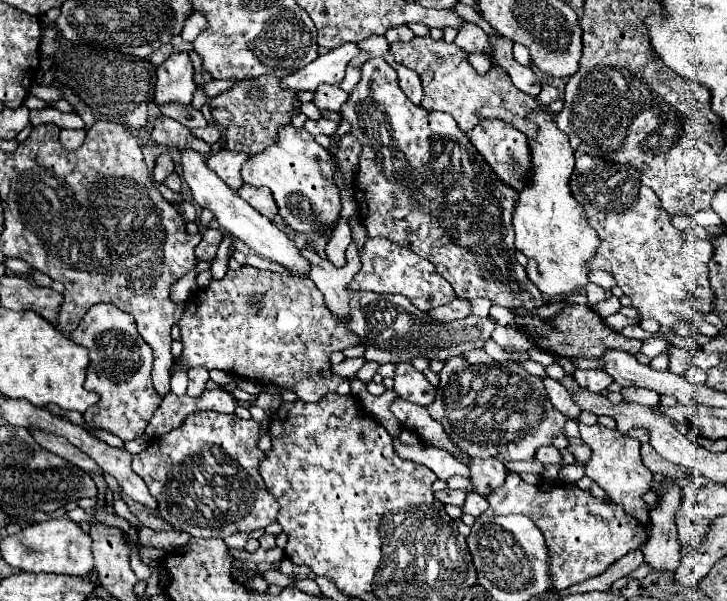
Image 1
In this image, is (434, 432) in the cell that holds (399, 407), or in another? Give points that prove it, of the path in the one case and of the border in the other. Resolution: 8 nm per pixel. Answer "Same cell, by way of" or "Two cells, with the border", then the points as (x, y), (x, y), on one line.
Same cell, by way of (418, 413)

